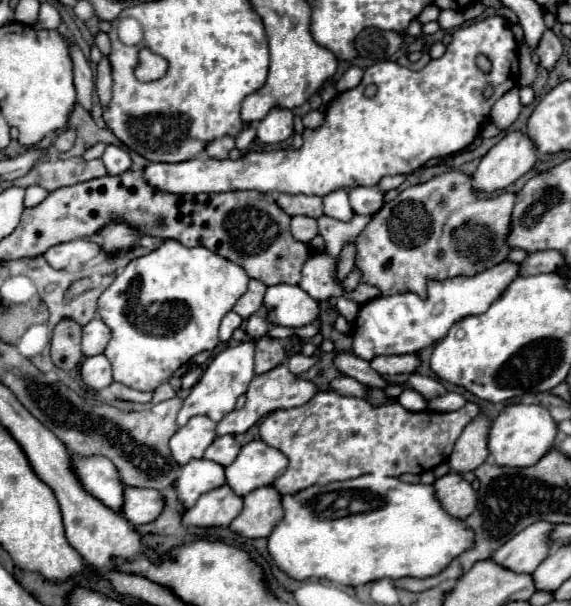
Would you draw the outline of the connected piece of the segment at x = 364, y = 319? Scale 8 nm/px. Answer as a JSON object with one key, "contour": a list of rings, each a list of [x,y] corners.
{"contour":[[[500,263],[492,269],[476,273],[472,277],[450,277],[444,281],[428,281],[428,293],[422,299],[414,291],[376,297],[360,305],[360,313],[352,327],[352,353],[364,361],[372,361],[382,355],[406,355],[418,353],[424,347],[432,347],[446,337],[448,329],[470,315],[482,315],[518,275],[518,263]]]}

